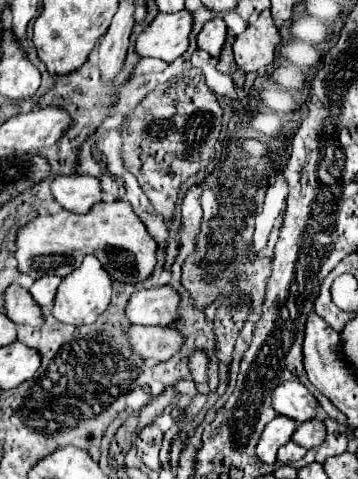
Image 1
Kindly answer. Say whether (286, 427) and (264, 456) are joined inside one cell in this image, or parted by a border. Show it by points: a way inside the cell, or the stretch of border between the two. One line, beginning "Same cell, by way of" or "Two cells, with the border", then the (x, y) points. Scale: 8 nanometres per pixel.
Same cell, by way of (269, 440)

